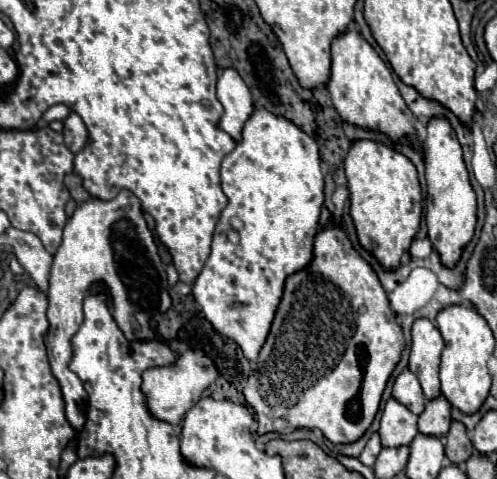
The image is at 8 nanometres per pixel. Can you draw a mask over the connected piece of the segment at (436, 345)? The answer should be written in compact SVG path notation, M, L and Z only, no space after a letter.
M416 319L412 325L410 369L418 375L426 399L434 399L440 395L438 365L442 349L444 341L438 327L430 319Z

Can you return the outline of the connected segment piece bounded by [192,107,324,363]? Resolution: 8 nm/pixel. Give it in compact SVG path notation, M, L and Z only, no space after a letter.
M258 107L252 111L250 119L246 121L244 129L242 129L242 139L236 143L236 147L222 159L222 169L220 169L220 175L222 175L222 191L226 193L228 197L228 205L224 207L222 215L220 215L220 221L216 225L216 231L214 231L214 239L212 239L212 253L202 269L202 273L198 275L194 287L192 287L192 295L194 295L194 301L202 307L202 315L206 317L206 321L210 321L210 325L222 335L222 337L228 337L232 341L236 341L244 353L244 357L250 361L250 363L257 362L260 353L260 347L264 345L264 339L270 331L270 325L272 325L272 319L274 319L274 313L276 313L276 307L280 303L280 291L284 291L284 279L300 269L304 269L310 261L312 261L312 243L314 243L314 235L318 233L318 219L320 219L320 207L324 203L324 175L320 171L320 153L318 153L318 145L316 141L304 133L300 127L296 127L290 119L284 119L282 115L272 115L270 111L264 111L264 107Z

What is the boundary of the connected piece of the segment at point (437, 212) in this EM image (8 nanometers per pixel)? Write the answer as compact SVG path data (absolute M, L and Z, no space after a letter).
M432 117L426 125L428 137L424 141L426 163L426 223L432 247L440 253L442 263L454 267L460 259L462 247L472 239L476 225L476 193L470 185L470 175L462 159L462 147L446 117Z

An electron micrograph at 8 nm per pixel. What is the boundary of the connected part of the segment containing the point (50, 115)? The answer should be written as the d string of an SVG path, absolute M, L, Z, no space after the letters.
M58 104L50 107L42 116L42 118L50 123L52 121L62 121L64 120L69 114L71 110L64 104Z

